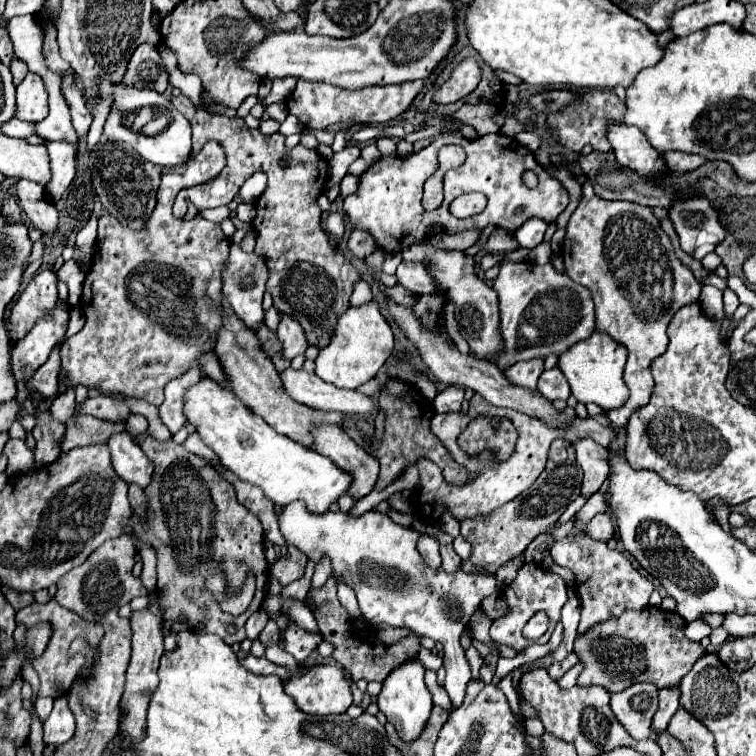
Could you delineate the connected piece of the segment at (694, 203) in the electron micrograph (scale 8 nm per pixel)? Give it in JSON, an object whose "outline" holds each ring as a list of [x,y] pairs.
{"outline":[[[693,197],[681,203],[677,201],[671,209],[667,209],[667,215],[679,235],[681,249],[691,253],[695,259],[715,251],[717,243],[721,243],[725,237],[719,211],[711,205],[711,201],[707,201],[707,197]]]}

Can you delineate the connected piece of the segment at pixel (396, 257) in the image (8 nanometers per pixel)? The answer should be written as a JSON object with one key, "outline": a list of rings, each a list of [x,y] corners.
{"outline":[[[384,252],[384,263],[382,267],[382,271],[389,274],[394,275],[397,267],[402,262],[402,253],[399,252]]]}

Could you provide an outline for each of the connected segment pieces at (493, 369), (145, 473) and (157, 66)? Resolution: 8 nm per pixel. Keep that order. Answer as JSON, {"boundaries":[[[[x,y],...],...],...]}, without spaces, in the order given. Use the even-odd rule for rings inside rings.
{"boundaries":[[[[387,297],[387,309],[393,317],[393,321],[397,323],[397,327],[407,335],[407,339],[419,349],[421,359],[425,361],[425,365],[429,367],[429,371],[435,375],[435,379],[439,379],[445,385],[457,385],[457,387],[467,387],[473,389],[475,393],[483,395],[491,405],[497,407],[507,407],[507,409],[515,409],[521,413],[527,413],[531,417],[539,417],[539,421],[551,425],[553,429],[567,429],[567,425],[577,417],[573,407],[565,407],[565,409],[555,409],[551,401],[547,401],[539,391],[531,393],[527,389],[519,389],[519,385],[511,385],[511,381],[507,381],[507,377],[503,377],[503,373],[499,373],[497,365],[491,365],[489,361],[481,361],[475,359],[471,355],[463,355],[459,353],[455,341],[439,331],[427,329],[419,317],[415,317],[415,311],[411,307],[403,307],[397,305],[391,297]]],[[[119,433],[113,435],[107,445],[117,475],[127,483],[137,483],[139,487],[145,489],[151,481],[155,465],[147,459],[139,445],[133,443],[133,437],[129,433]]],[[[143,43],[135,49],[123,83],[137,89],[153,89],[157,93],[163,93],[169,87],[167,67],[163,65],[163,59],[153,45]]]]}

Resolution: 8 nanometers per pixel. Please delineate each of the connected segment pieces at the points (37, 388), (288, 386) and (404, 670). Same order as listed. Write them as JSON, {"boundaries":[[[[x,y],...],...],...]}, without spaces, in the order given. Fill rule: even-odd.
{"boundaries":[[[[59,347],[53,349],[47,363],[41,365],[25,385],[29,393],[41,393],[43,397],[51,397],[57,393],[57,383],[59,383],[57,375],[59,375]]],[[[285,369],[279,373],[283,391],[297,403],[313,409],[339,411],[343,415],[371,415],[377,411],[375,401],[355,389],[339,389],[321,381],[315,373],[303,369]]],[[[421,661],[403,663],[401,667],[397,667],[395,671],[389,673],[389,677],[383,681],[383,689],[377,697],[379,709],[383,711],[387,721],[395,725],[399,737],[407,743],[415,741],[423,733],[423,729],[427,727],[427,721],[429,721],[431,709],[433,709],[433,699],[431,699],[429,689],[423,683],[423,673],[425,673],[425,667],[421,665]]]]}

